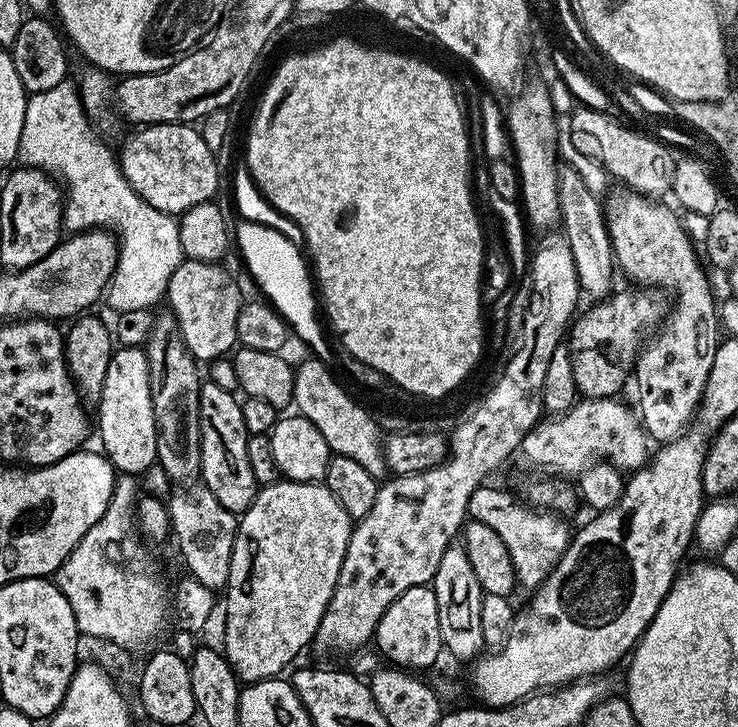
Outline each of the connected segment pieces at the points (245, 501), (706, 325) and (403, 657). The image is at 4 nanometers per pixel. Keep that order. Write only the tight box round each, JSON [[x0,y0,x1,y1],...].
[[198,382,258,514],[602,190,718,446],[374,587,444,670]]

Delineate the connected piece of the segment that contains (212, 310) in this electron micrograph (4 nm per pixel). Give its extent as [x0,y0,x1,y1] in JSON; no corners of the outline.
[166,259,246,362]

